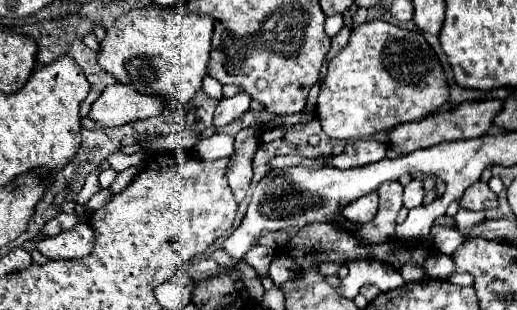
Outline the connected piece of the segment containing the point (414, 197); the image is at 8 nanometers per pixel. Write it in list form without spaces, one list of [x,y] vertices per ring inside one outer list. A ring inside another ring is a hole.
[[[412,179],[412,181],[404,187],[404,207],[406,207],[406,209],[420,207],[420,205],[422,205],[422,197],[424,197],[422,181],[420,181],[420,179]]]

